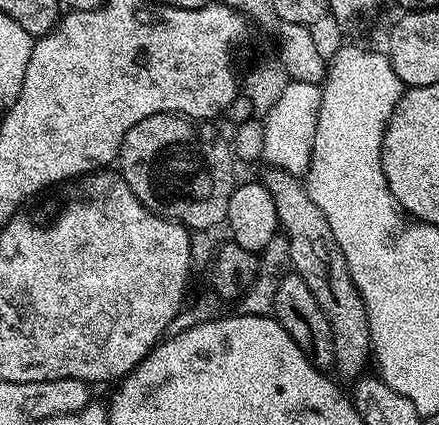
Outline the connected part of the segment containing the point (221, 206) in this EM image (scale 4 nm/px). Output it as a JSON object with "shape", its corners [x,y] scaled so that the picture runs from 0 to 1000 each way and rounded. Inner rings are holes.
{"shape":[[[364,266],[308,289],[308,299],[289,308],[276,339],[271,405],[289,440],[308,449],[314,468],[346,501],[360,501],[385,520],[403,520],[433,544],[485,539],[494,527],[506,527],[517,506],[517,478],[526,478],[535,442],[524,334],[515,325],[510,332],[501,308],[485,294],[492,292],[474,282],[444,285],[435,275],[415,275],[399,266]]]}

